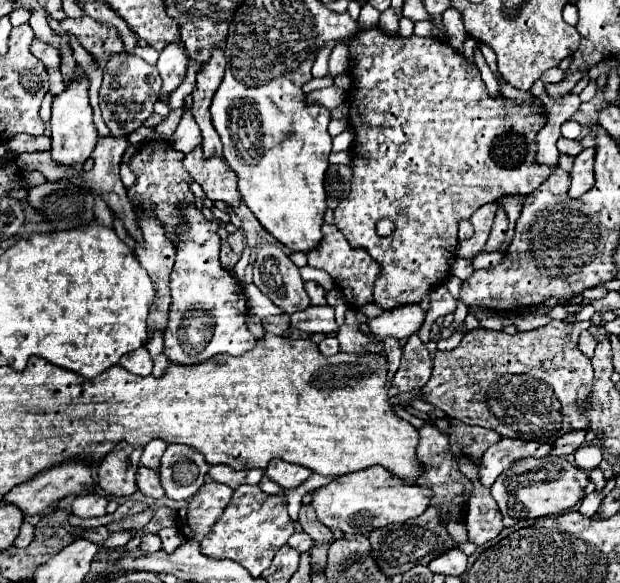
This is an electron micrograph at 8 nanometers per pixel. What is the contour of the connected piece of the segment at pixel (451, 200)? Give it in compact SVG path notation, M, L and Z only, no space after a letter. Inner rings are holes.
M378 28L372 30L360 30L350 40L350 70L348 76L352 80L352 86L348 88L348 106L350 106L350 124L354 128L354 162L352 162L352 190L348 198L344 198L334 208L334 224L338 230L348 238L352 246L362 246L372 254L376 262L382 264L382 274L374 284L374 302L380 304L384 310L392 310L404 304L418 304L422 296L436 284L442 284L450 276L450 266L454 262L454 248L458 244L458 222L468 220L474 210L478 210L482 204L496 202L500 196L514 196L514 194L530 194L534 192L552 172L548 166L536 164L536 142L534 134L544 126L544 120L536 116L536 110L532 106L518 106L506 98L492 98L480 78L480 72L474 64L470 64L468 58L454 52L446 42L440 42L436 38L420 38L420 36L386 36ZM382 218L390 218L394 222L394 232L386 238L376 234L376 222Z

